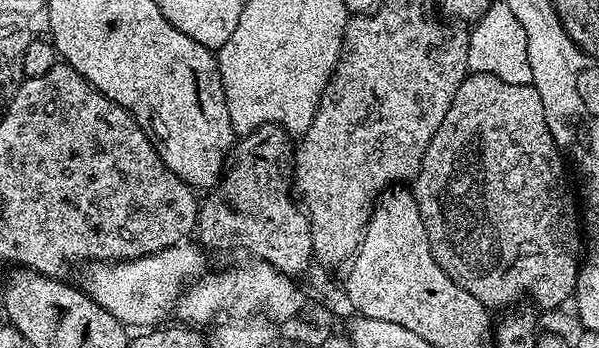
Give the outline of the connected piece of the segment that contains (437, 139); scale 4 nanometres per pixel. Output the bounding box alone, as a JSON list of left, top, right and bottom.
[414,73,582,310]

